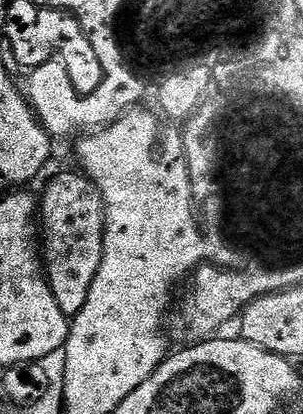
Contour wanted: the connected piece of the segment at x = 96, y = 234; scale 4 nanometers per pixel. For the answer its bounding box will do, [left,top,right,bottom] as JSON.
[39,172,105,318]

